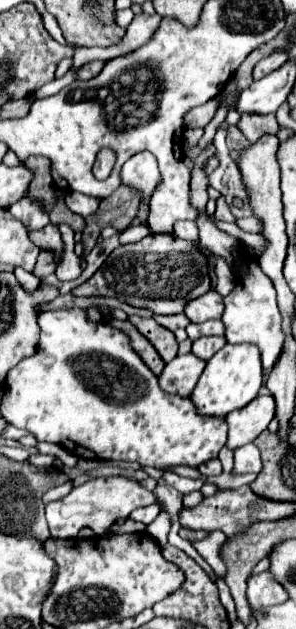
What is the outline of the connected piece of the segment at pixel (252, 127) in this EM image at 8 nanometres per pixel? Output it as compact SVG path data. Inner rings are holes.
M242 115L238 129L244 133L246 139L250 139L254 143L256 139L260 139L266 133L276 135L280 131L280 125L274 115Z

